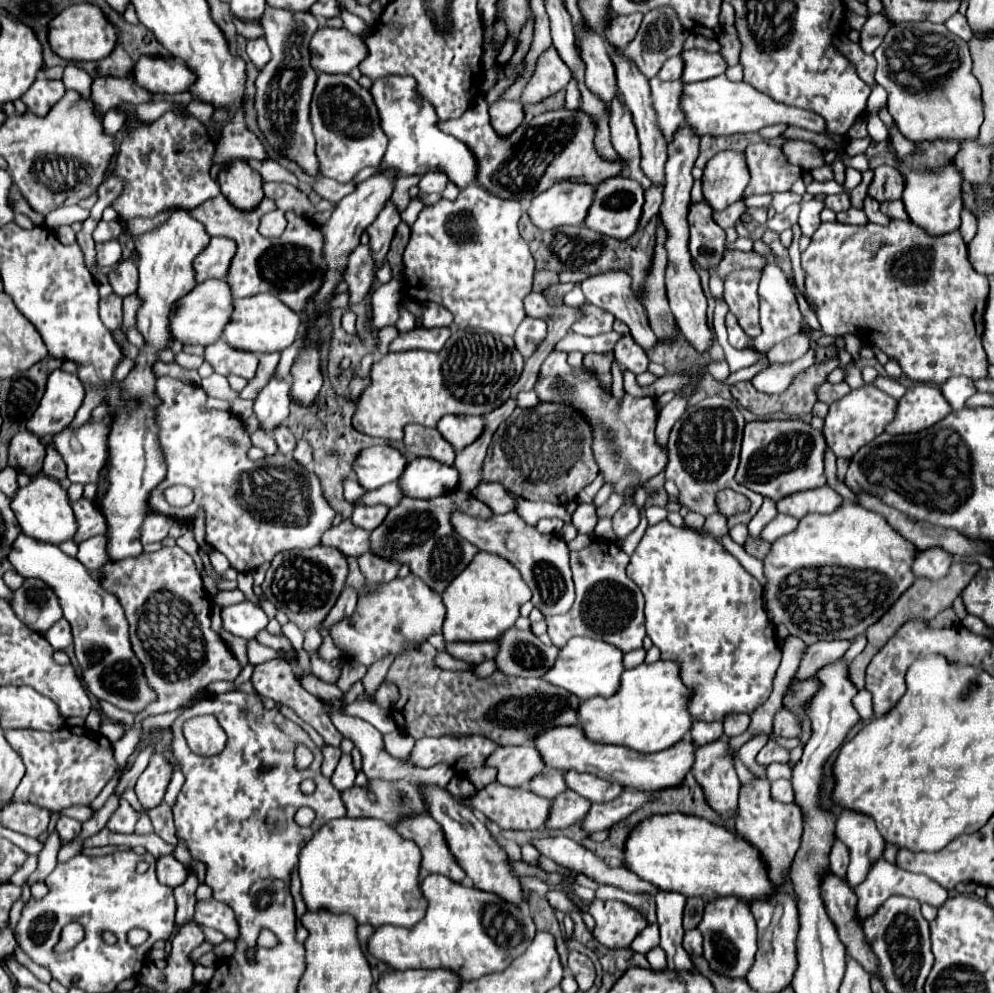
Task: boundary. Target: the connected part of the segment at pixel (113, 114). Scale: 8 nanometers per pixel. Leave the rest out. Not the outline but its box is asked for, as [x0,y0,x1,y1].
[104,106,126,136]

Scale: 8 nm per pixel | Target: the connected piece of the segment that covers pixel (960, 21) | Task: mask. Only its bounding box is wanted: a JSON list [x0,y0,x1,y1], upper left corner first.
[946,12,973,42]

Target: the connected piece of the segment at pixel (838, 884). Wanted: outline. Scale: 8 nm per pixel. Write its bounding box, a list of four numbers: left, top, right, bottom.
[822,870,878,976]

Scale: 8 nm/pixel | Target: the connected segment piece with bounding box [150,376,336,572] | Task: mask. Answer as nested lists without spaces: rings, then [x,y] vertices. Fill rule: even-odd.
[[[160,376],[156,392],[160,396],[160,406],[158,406],[158,422],[162,436],[160,444],[164,448],[168,462],[168,476],[158,488],[154,488],[150,496],[150,506],[156,510],[156,514],[174,516],[178,520],[190,520],[198,508],[204,508],[206,542],[212,548],[220,550],[230,560],[230,566],[238,572],[254,570],[260,564],[270,562],[274,554],[282,550],[306,550],[320,544],[322,534],[332,526],[336,514],[324,500],[320,490],[320,480],[316,478],[314,472],[304,470],[294,458],[288,458],[284,454],[274,454],[258,462],[250,460],[246,452],[252,446],[252,442],[244,428],[244,422],[232,412],[204,410],[206,392],[200,386],[186,384],[170,376]],[[176,484],[184,484],[194,490],[194,500],[188,506],[176,508],[166,502],[164,490]]]

